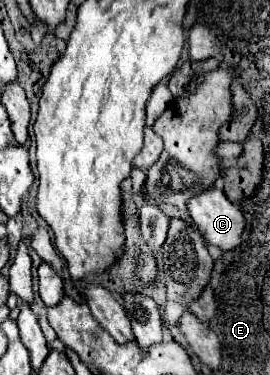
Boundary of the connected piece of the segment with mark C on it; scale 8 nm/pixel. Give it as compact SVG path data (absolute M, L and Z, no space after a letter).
M209 189L209 193L201 193L197 197L193 197L187 205L189 215L193 219L193 223L197 225L199 233L203 235L203 239L209 245L219 247L221 251L233 251L243 243L243 229L245 229L245 219L243 213L225 197L225 193L221 189Z

